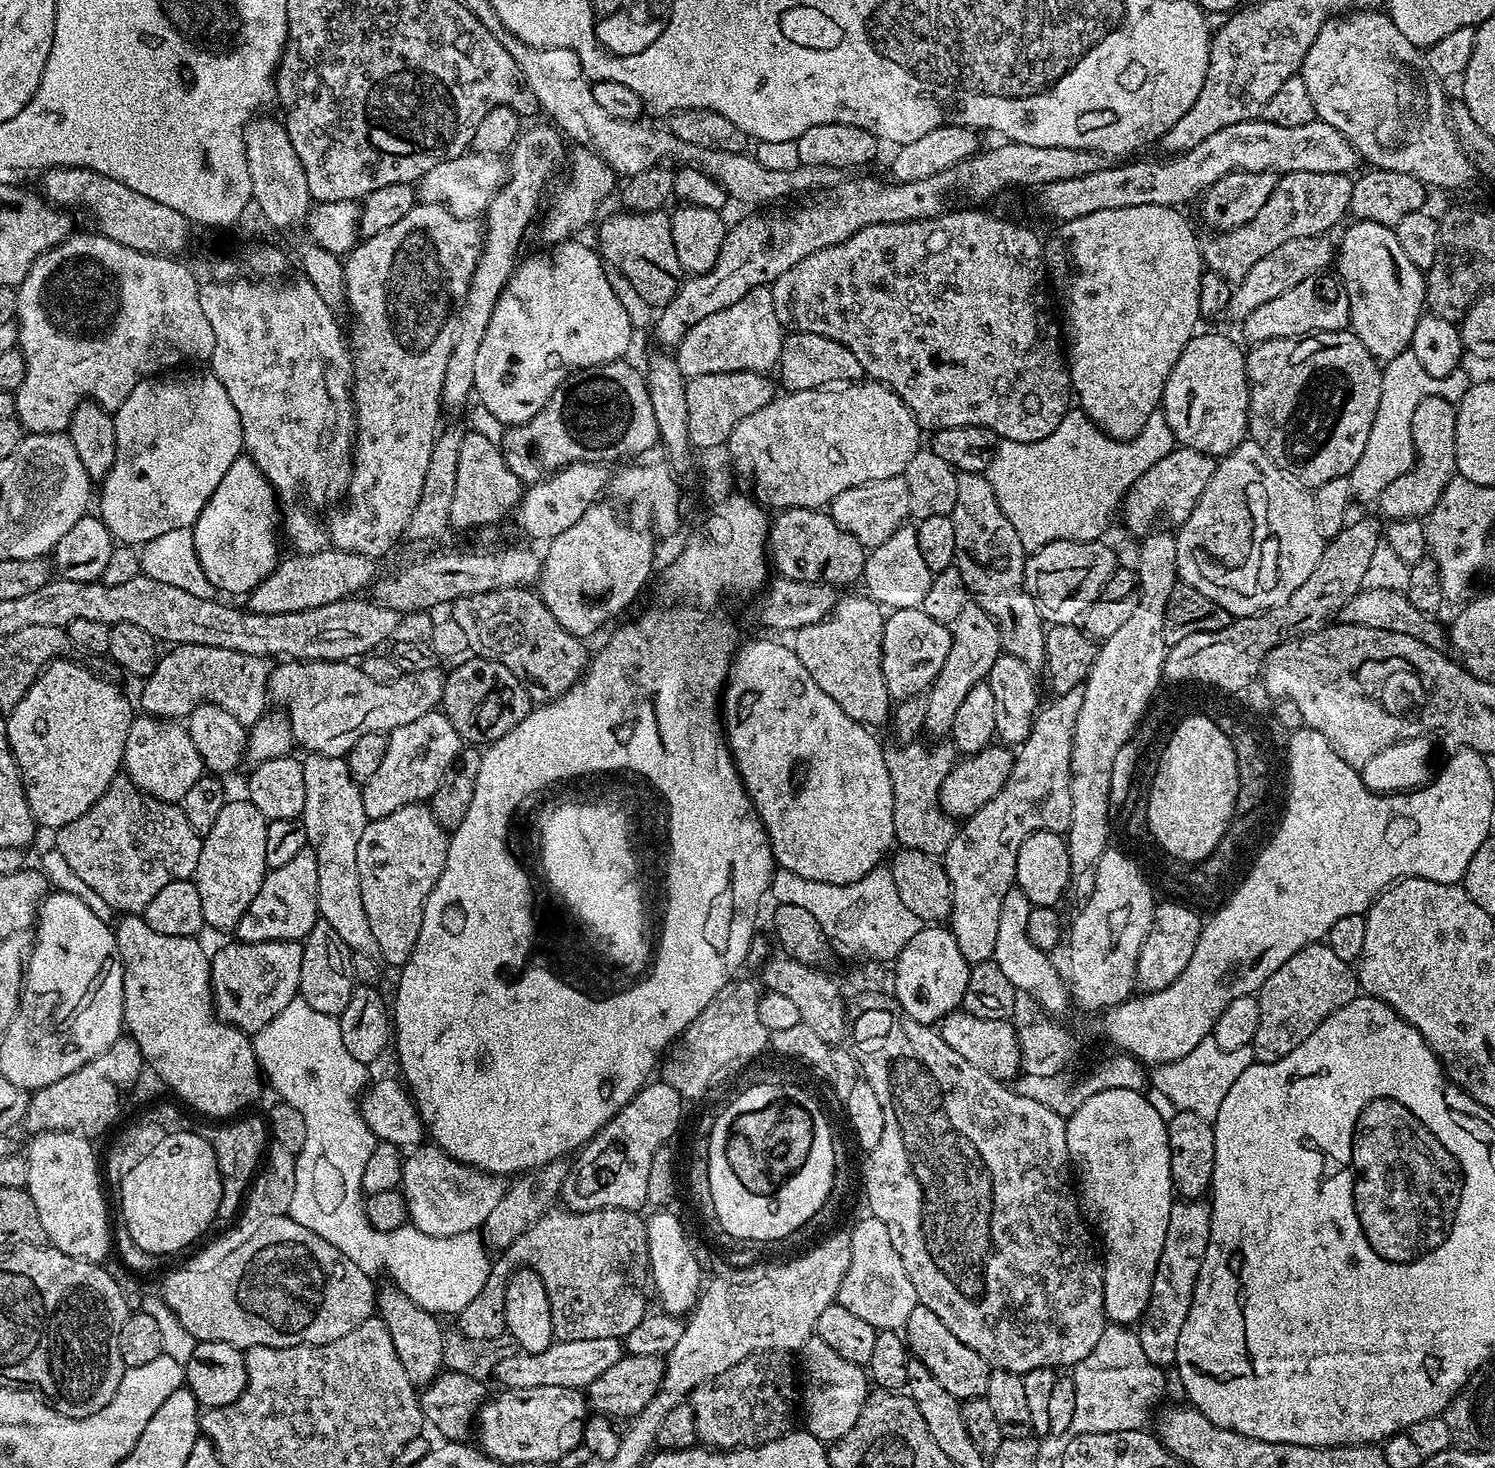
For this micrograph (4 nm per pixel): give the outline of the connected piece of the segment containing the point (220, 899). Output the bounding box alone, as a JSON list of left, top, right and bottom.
[194,798,270,929]

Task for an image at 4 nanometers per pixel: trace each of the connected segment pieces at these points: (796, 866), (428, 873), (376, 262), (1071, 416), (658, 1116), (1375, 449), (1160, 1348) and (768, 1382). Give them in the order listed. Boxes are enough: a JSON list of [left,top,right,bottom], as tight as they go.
[[722,640,896,884],[358,803,449,966],[326,203,484,558],[986,410,1177,554],[559,1082,686,1212],[1347,350,1470,502],[1138,1199,1211,1370],[690,1351,798,1450]]

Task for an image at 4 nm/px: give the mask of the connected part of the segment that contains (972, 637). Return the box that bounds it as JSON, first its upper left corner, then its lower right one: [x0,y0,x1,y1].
[923,602,1002,738]

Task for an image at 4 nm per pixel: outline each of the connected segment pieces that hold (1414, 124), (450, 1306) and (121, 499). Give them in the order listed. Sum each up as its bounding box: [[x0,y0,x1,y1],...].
[[1300,9,1477,189],[251,998,490,1314],[98,370,244,546]]

